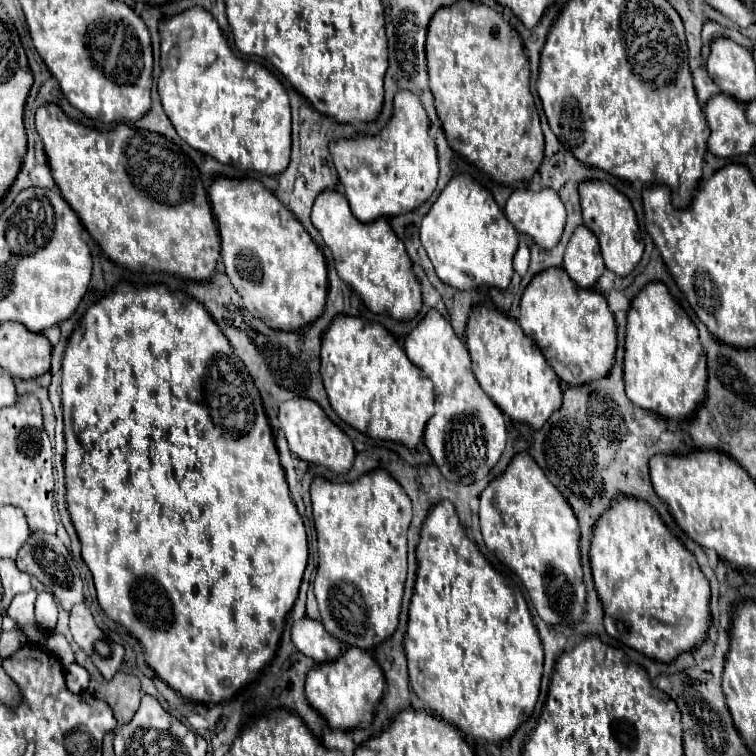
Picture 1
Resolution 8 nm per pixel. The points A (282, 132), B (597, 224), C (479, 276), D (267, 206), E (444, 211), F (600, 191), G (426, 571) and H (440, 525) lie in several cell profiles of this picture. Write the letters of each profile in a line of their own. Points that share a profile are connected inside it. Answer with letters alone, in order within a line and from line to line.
A
B F
C E
D
G H

